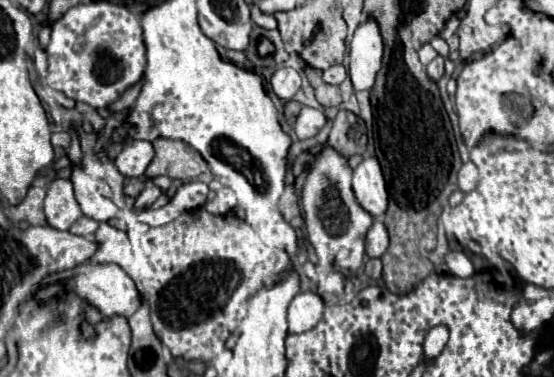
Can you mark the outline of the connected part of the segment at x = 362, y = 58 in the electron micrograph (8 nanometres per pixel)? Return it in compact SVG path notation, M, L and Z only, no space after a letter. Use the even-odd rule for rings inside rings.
M368 18L350 42L350 80L356 92L372 90L374 78L382 64L382 36L378 24Z

